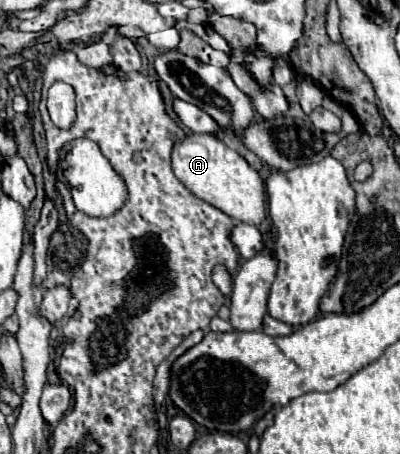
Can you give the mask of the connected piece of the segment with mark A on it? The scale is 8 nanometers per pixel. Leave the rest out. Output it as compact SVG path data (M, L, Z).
M190 133L178 141L172 149L172 171L194 197L224 211L236 223L260 225L266 219L264 181L238 151L230 149L216 135Z

